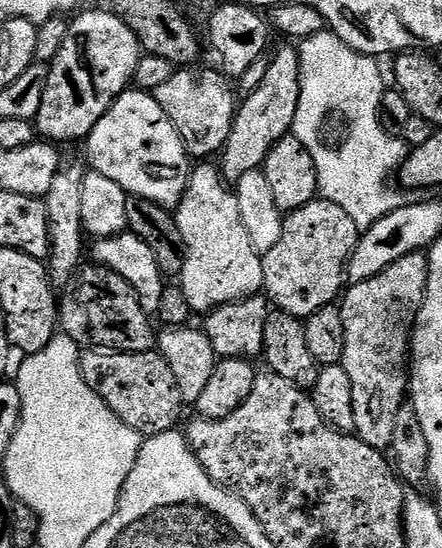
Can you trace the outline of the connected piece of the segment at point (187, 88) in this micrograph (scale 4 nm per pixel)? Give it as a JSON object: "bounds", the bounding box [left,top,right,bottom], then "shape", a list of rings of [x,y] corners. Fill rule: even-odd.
{"bounds":[156,68,236,160],"shape":[[[198,68],[179,69],[168,80],[168,84],[160,84],[156,97],[160,108],[181,136],[187,155],[206,160],[209,159],[206,158],[209,154],[217,155],[225,147],[230,129],[234,127],[236,101],[234,102],[234,94],[230,91],[231,83],[217,69],[194,69]]]}

